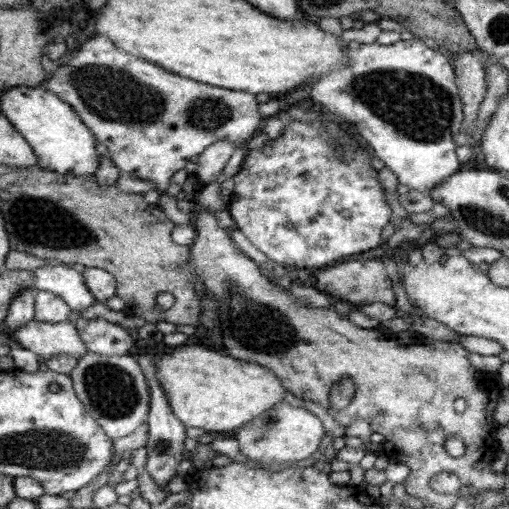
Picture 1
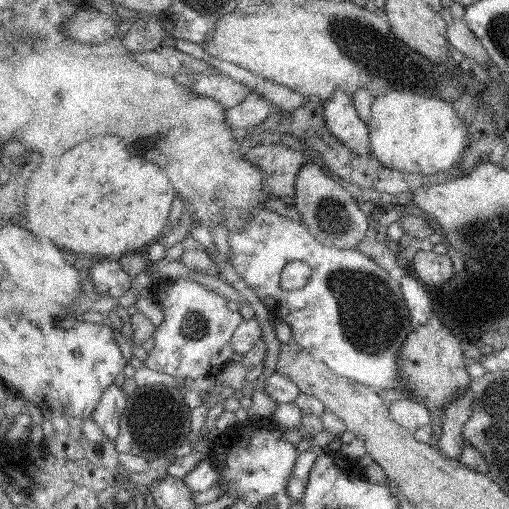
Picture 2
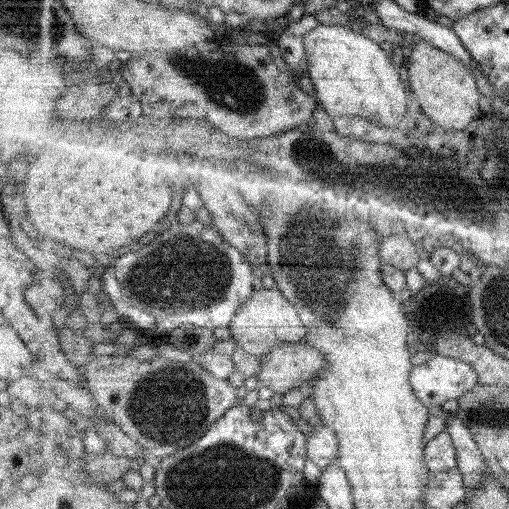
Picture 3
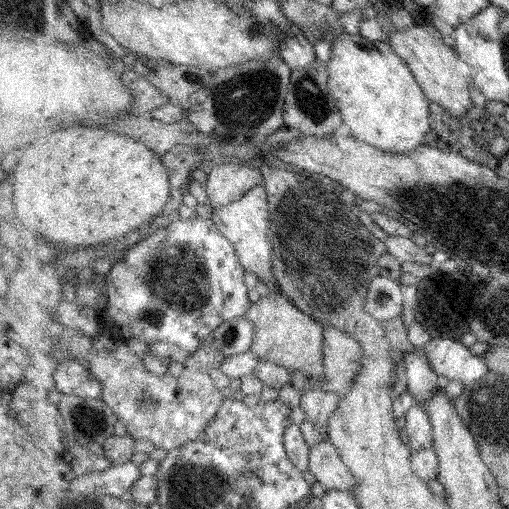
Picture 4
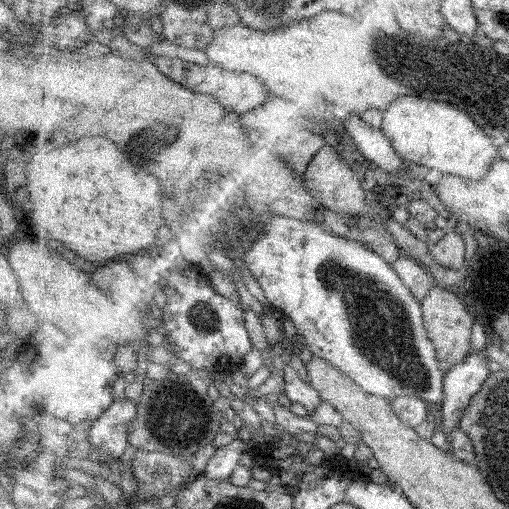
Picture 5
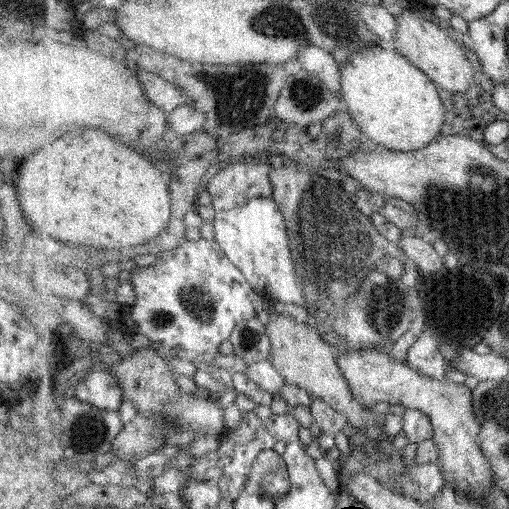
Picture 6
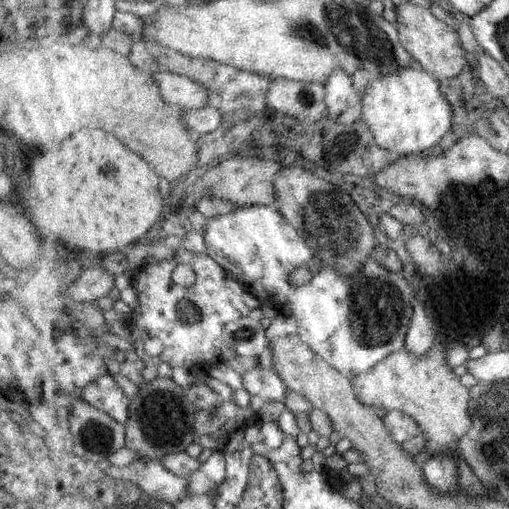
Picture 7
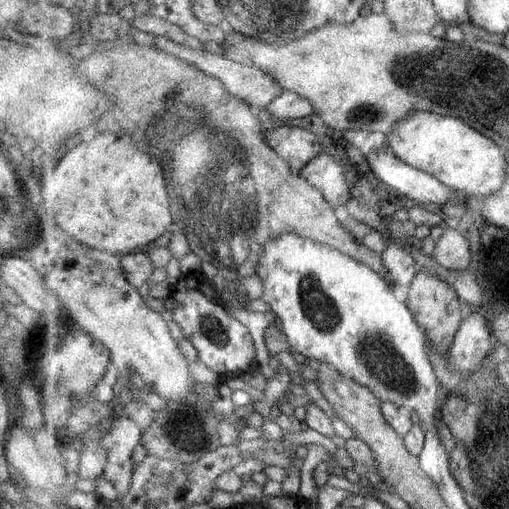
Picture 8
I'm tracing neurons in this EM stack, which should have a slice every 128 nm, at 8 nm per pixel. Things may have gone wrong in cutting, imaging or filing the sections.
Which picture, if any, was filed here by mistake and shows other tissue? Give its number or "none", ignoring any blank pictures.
1

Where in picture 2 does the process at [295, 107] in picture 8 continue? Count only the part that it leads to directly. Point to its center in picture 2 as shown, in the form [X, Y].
[255, 111]

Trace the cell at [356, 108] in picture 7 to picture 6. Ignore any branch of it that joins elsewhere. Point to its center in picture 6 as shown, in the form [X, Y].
[320, 62]

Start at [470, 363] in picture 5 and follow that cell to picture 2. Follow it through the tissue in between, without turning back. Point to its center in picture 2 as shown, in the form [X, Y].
[453, 442]

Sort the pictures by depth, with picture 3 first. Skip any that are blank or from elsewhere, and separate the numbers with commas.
3, 4, 6, 7, 2, 5, 8

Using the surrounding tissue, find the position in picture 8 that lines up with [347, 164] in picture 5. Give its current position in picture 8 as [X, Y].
[339, 173]

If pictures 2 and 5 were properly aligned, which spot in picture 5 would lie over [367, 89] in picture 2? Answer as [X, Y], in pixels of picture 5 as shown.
[376, 84]

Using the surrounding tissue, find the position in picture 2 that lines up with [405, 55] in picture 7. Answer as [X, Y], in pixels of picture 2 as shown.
[398, 53]

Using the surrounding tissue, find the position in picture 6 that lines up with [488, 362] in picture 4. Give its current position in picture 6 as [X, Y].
[497, 368]

